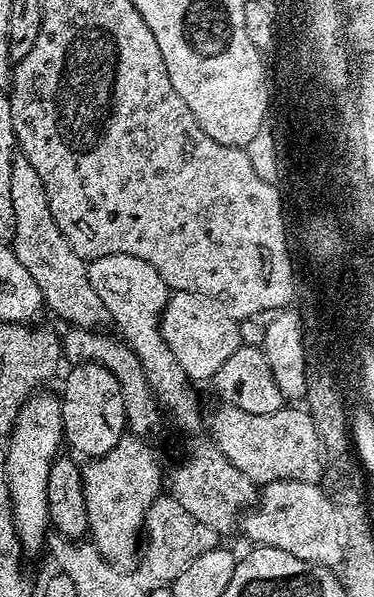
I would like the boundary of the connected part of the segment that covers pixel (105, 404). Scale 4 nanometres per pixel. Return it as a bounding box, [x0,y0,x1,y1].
[60,363,127,459]

